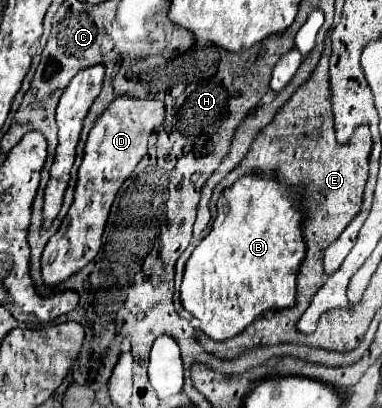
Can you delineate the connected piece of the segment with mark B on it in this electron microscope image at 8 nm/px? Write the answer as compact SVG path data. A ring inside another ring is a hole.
M246 176L246 178L240 178L234 186L230 186L218 200L218 216L212 224L212 230L210 234L196 246L196 250L192 252L190 260L186 262L186 268L184 268L184 278L182 278L182 288L180 288L180 300L182 300L182 306L198 320L200 324L200 330L210 336L212 340L228 340L236 334L240 334L248 324L252 324L260 314L264 314L266 310L284 310L284 308L290 308L294 306L294 296L296 296L296 276L298 276L298 270L300 270L300 262L306 254L306 244L304 244L304 238L302 238L302 214L296 210L296 204L294 204L294 188L290 192L290 188L278 180L264 180L264 178L256 178L256 176Z

